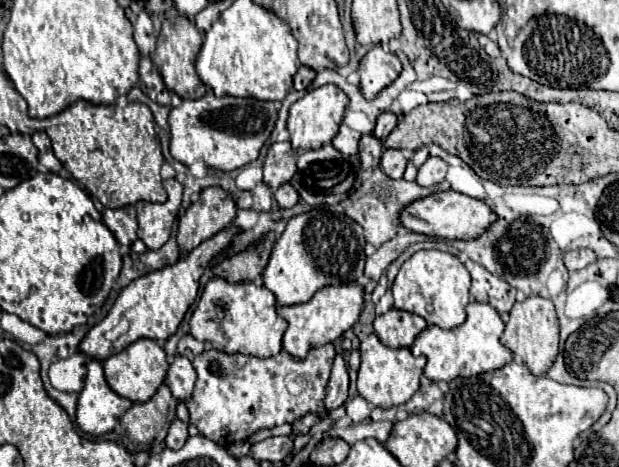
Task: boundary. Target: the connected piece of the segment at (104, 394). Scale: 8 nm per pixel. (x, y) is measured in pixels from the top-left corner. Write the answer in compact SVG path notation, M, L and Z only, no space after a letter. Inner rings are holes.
M90 359L88 375L84 381L84 389L78 395L78 411L76 411L76 423L84 433L90 435L102 435L116 427L120 417L130 409L130 401L116 395L106 379L104 379L104 367L98 359Z

